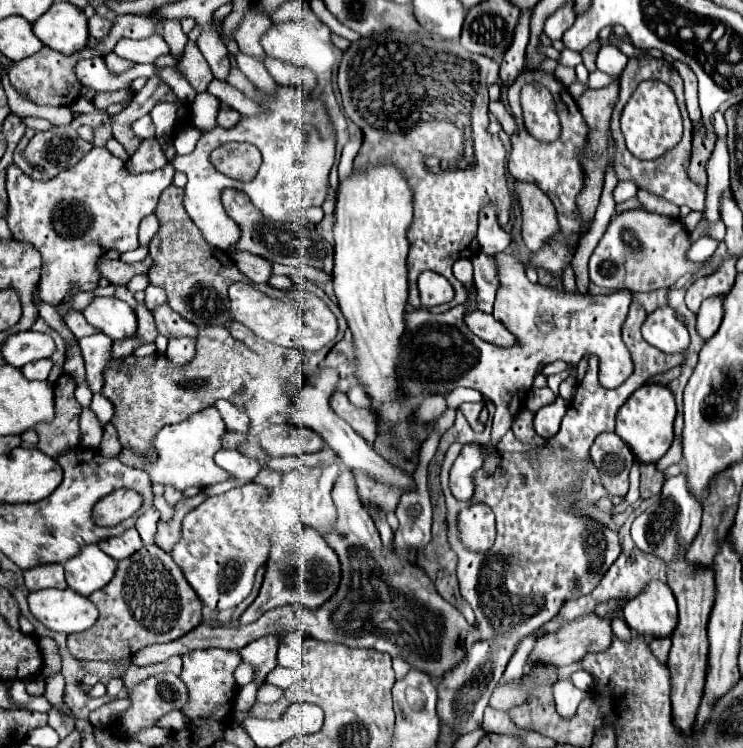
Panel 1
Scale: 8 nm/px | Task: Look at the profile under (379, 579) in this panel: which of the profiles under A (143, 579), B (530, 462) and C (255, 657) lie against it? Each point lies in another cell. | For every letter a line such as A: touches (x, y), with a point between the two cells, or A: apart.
A: touches (168, 641)
B: touches (465, 654)
C: touches (258, 638)

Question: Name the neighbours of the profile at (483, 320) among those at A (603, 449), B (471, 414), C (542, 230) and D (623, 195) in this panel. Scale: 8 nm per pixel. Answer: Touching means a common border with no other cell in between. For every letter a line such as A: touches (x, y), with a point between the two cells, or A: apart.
A: apart
B: apart
C: apart
D: apart

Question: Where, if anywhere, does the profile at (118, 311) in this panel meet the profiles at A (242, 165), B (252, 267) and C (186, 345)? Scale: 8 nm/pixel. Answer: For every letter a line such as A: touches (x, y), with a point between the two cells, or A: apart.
A: apart
B: apart
C: apart

